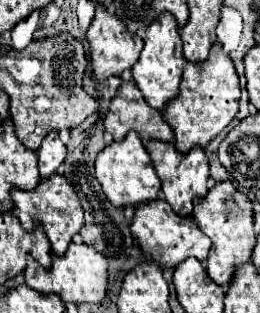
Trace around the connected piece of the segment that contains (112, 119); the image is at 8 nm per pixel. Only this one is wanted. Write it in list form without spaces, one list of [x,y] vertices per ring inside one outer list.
[[[130,81],[122,83],[118,95],[112,99],[104,127],[106,133],[114,137],[114,141],[122,141],[130,131],[136,131],[142,141],[174,141],[174,133],[162,119],[162,113],[148,107],[138,87],[134,87]]]

